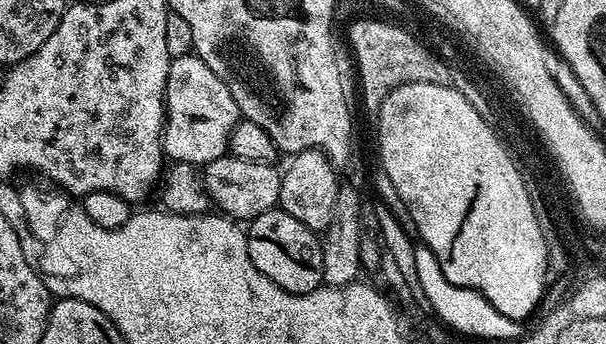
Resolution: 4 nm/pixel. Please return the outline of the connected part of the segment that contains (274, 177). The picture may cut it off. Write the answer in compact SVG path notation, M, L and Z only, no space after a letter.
M231 155L216 156L202 169L202 180L209 202L223 216L233 218L240 223L251 221L253 217L265 213L267 209L277 208L280 203L282 173L279 168L275 169L276 167L272 163L250 163L246 159L238 159Z

